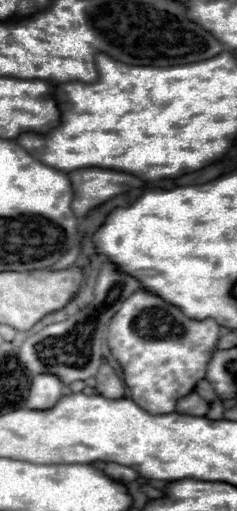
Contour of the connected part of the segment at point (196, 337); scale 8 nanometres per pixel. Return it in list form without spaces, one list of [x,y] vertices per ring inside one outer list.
[[[138,290],[126,298],[108,328],[108,346],[122,364],[132,400],[152,414],[172,412],[176,402],[194,390],[196,382],[206,374],[218,338],[220,326],[214,320],[186,318],[176,306],[148,290]]]

